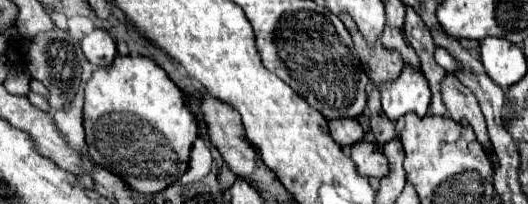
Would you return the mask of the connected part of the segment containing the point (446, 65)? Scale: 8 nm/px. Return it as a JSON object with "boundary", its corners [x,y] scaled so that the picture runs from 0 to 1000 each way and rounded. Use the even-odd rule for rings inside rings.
{"boundary":[[[824,221],[824,299],[828,299],[843,348],[866,348],[866,338],[873,328],[843,240],[835,240],[835,230],[828,230],[828,221]]]}

